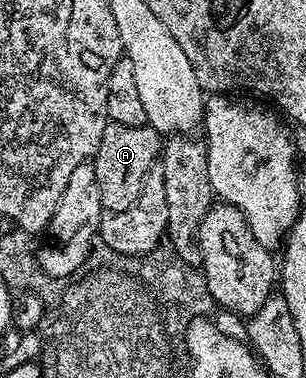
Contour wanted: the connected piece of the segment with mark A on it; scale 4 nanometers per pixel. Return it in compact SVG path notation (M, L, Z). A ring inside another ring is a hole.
M110 122L107 128L103 128L103 140L99 140L97 153L93 155L91 163L94 166L95 177L99 184L99 191L102 197L102 204L106 211L114 210L123 212L139 200L139 192L143 188L143 180L147 172L151 172L153 166L158 165L159 159L163 153L163 138L152 126L128 126L118 122Z

